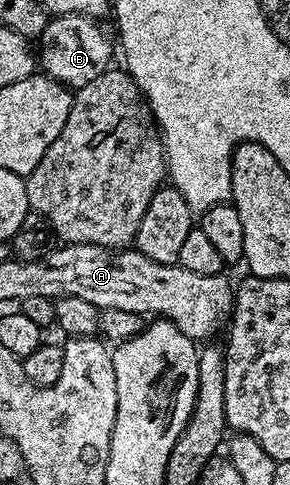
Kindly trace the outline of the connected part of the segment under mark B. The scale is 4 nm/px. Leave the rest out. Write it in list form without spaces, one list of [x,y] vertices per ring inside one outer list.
[[[53,16],[39,41],[40,71],[73,90],[87,86],[87,82],[95,82],[99,74],[109,71],[109,59],[113,56],[113,48],[115,52],[115,44],[109,41],[108,34],[97,24],[100,23],[91,16]]]

